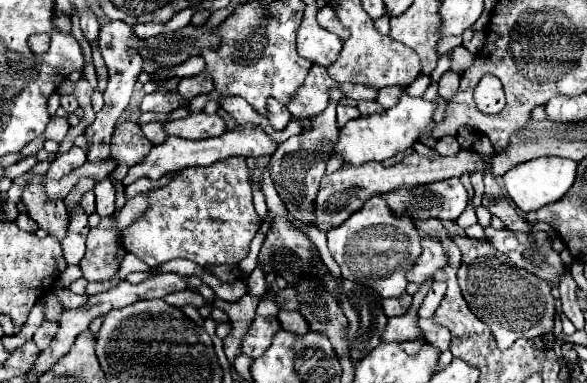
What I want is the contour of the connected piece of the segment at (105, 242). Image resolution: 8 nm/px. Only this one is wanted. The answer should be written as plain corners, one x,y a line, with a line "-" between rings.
137,194
135,198
127,200
127,204
111,216
101,218
97,228
89,230
89,248
79,264
83,276
93,280
109,280
119,264
117,264
117,236
133,224
133,220
141,218
147,210
147,194

